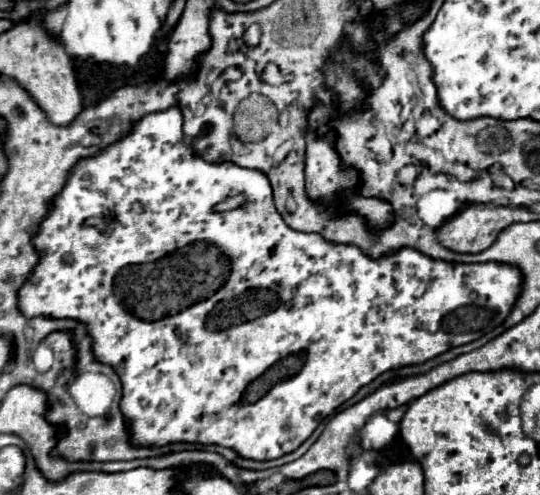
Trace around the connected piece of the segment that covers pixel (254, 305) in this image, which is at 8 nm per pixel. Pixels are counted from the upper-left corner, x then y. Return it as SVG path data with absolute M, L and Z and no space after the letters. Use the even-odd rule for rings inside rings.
M171 107L161 113L151 113L145 115L133 131L123 137L119 143L107 147L107 151L99 153L97 157L83 159L79 161L67 185L63 191L55 197L55 205L49 209L47 219L41 223L39 235L33 239L33 245L37 247L41 259L31 275L31 279L21 287L19 291L19 309L23 311L25 317L35 317L35 315L47 315L47 317L73 317L77 321L87 323L89 333L93 337L93 353L101 363L111 365L117 375L121 377L123 383L123 399L121 399L121 411L125 419L131 423L133 431L133 443L135 445L167 445L175 441L187 441L187 443L215 443L223 447L235 449L241 457L255 459L255 461L269 461L277 459L281 455L287 455L295 451L301 443L309 439L309 435L317 429L319 421L331 415L341 403L351 399L359 387L371 383L375 377L379 377L385 371L399 369L405 365L419 365L425 363L441 353L445 353L451 347L459 347L465 343L471 343L485 333L489 333L493 327L499 327L513 311L521 289L523 289L523 273L517 265L507 265L507 263L451 263L451 261L437 261L431 259L411 247L405 247L403 251L397 251L393 255L385 255L383 259L367 259L359 251L359 247L351 245L335 245L327 243L321 235L317 233L301 233L293 231L291 227L285 225L281 215L277 213L273 205L273 195L271 195L271 185L269 179L261 171L251 171L243 167L235 167L233 163L205 163L195 155L191 147L183 143L183 131L181 131L181 111L177 107ZM233 195L245 195L245 203L237 209L229 211L217 211L217 203L223 201L225 197ZM193 243L207 243L207 245L217 245L223 255L231 263L231 275L227 283L215 291L205 301L199 301L191 307L187 307L181 313L169 315L159 321L143 321L129 313L119 299L115 297L113 291L113 279L119 273L121 267L133 265L133 263L145 263L145 261L157 261L177 249L185 249L187 245ZM257 389L259 399L253 403L245 401L245 393Z

